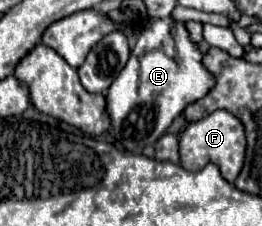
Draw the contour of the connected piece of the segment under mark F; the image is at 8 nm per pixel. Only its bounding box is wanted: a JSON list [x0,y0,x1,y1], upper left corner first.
[180,110,246,182]

